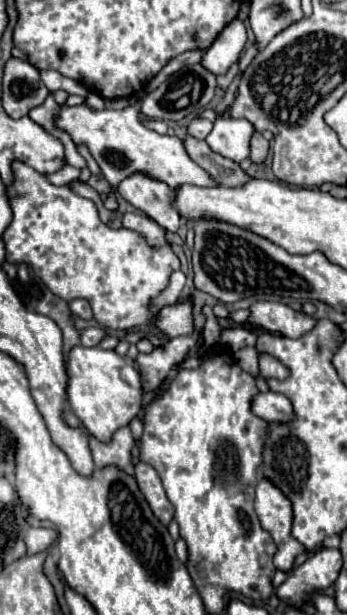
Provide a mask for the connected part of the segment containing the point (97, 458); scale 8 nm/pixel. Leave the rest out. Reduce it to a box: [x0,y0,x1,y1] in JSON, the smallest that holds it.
[89,427,133,473]

